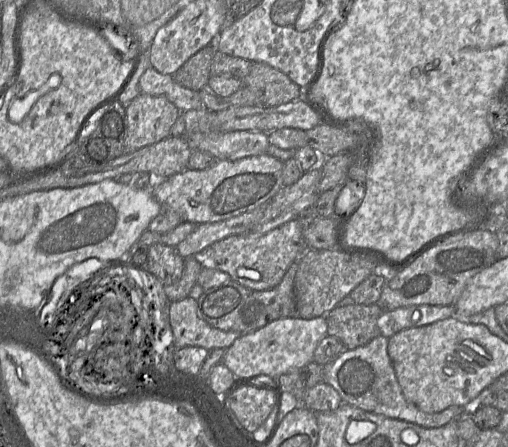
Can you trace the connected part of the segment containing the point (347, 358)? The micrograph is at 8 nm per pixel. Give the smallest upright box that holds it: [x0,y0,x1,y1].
[323,335,464,428]

